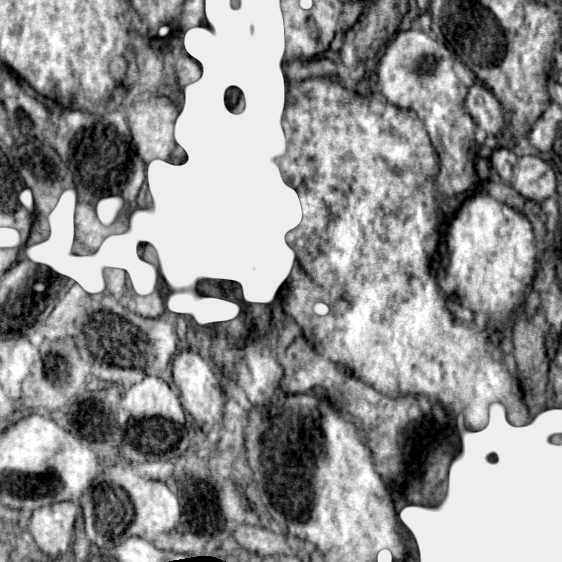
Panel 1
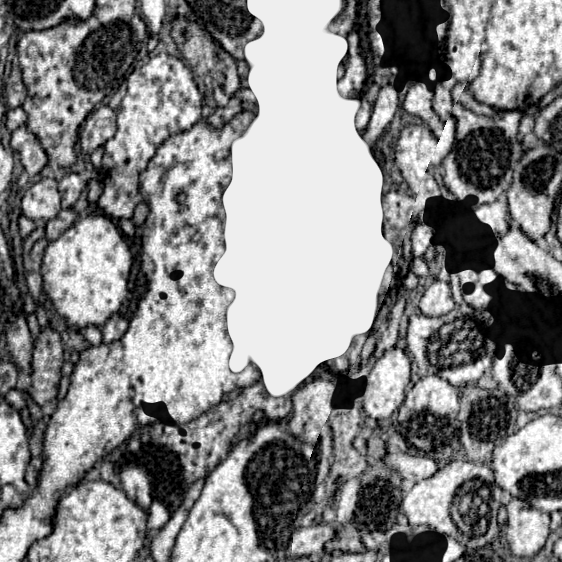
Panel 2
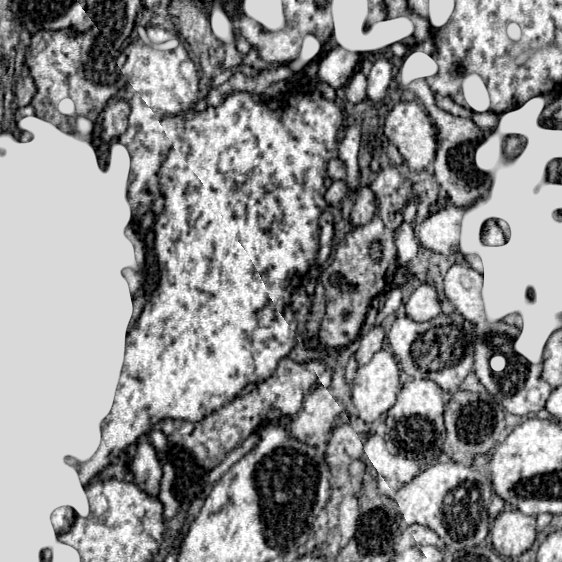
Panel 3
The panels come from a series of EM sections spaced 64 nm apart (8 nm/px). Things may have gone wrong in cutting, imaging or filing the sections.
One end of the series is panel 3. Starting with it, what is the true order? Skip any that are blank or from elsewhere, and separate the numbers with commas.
3, 2, 1

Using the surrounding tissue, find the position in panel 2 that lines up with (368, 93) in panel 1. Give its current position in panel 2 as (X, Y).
(210, 118)

